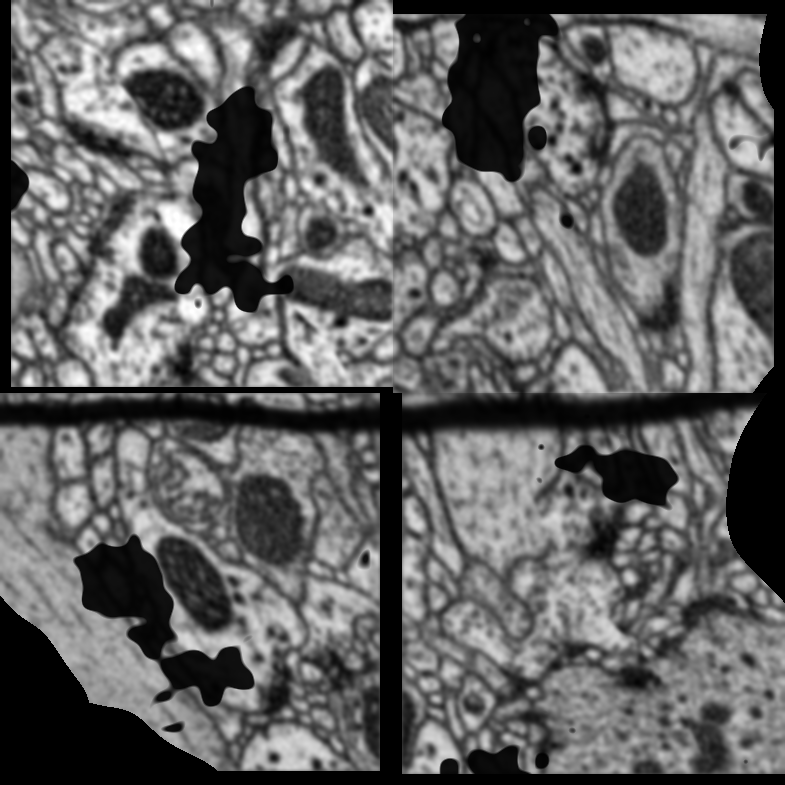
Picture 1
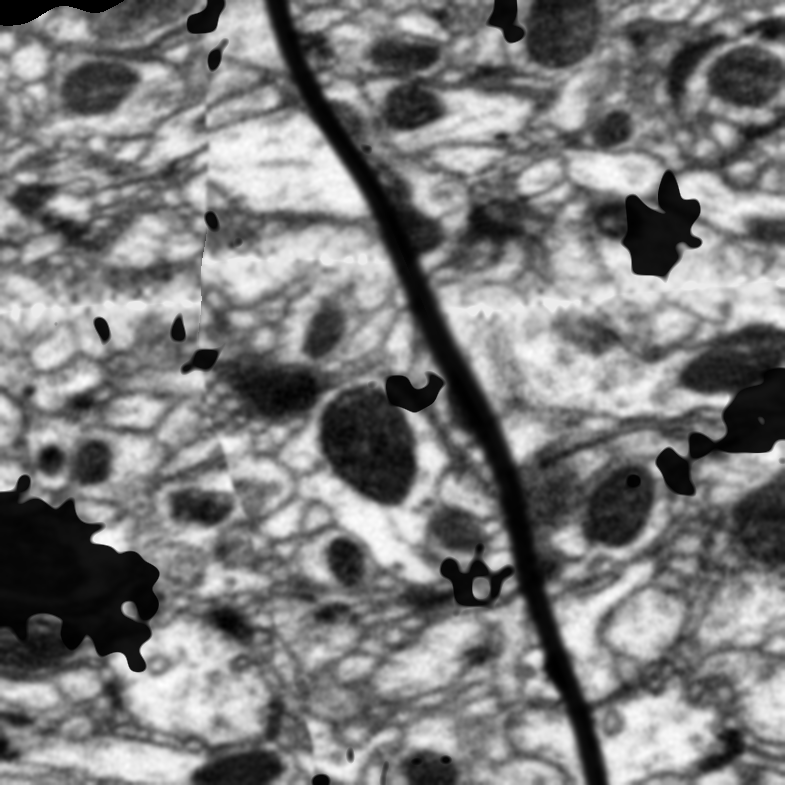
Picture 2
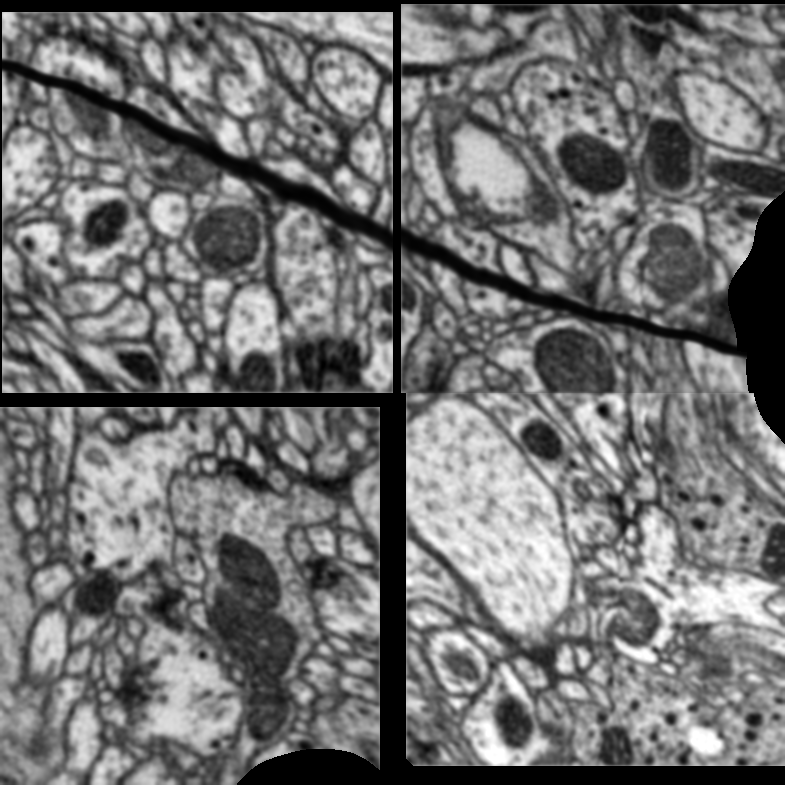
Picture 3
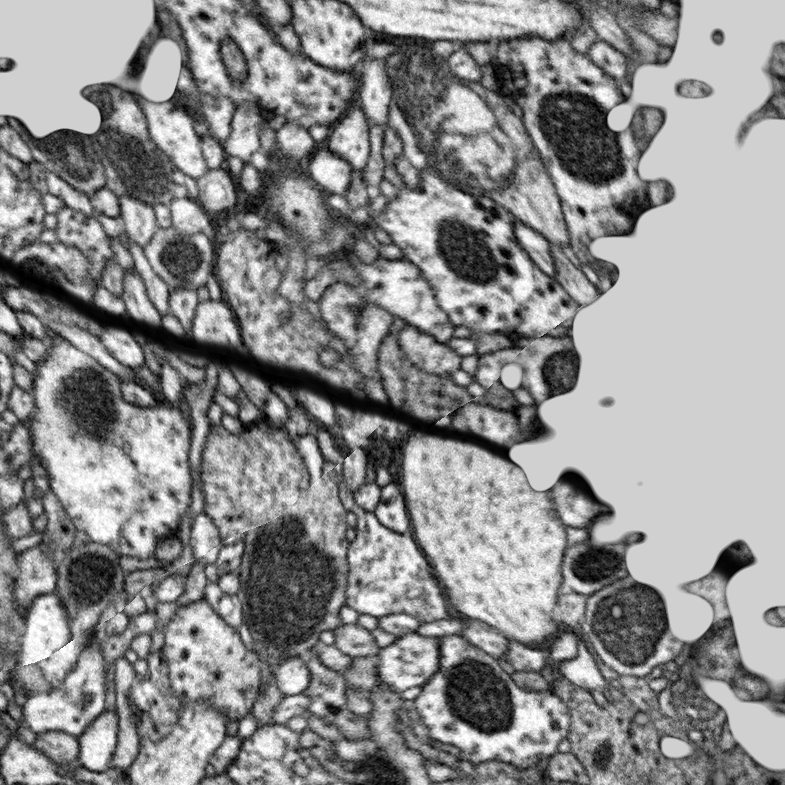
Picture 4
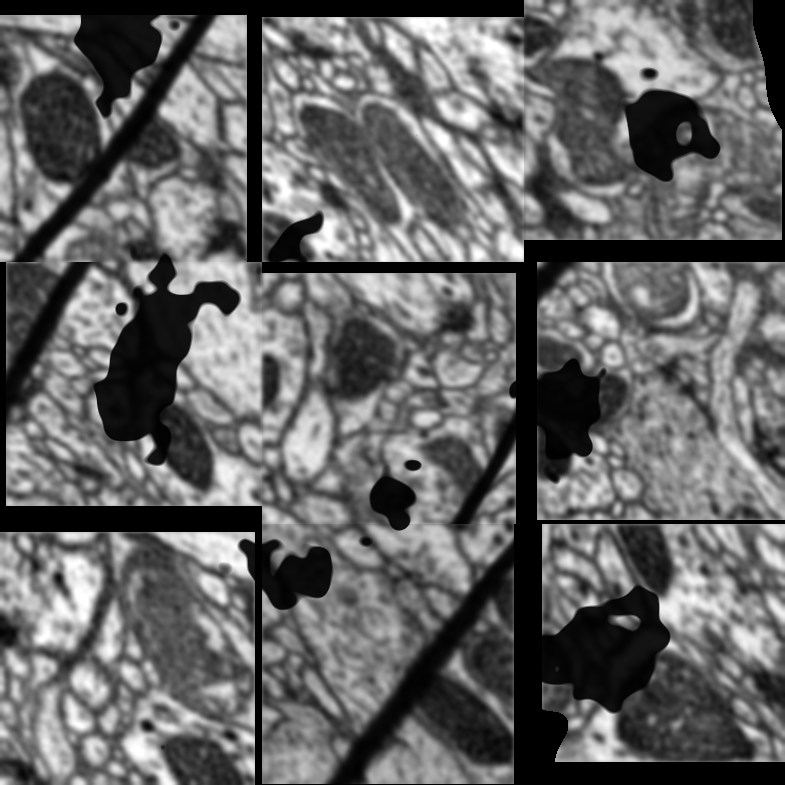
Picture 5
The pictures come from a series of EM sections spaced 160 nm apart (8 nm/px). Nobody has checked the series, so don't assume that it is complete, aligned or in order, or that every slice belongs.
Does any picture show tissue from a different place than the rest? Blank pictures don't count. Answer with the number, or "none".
2

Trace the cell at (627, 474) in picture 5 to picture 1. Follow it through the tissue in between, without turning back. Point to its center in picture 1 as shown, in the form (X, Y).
(662, 441)

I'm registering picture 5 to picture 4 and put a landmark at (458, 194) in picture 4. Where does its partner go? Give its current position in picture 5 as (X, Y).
(207, 726)

